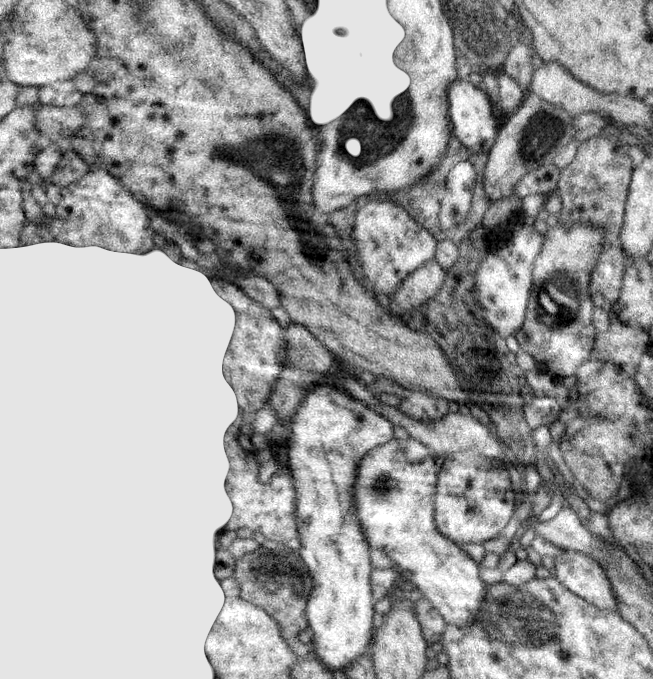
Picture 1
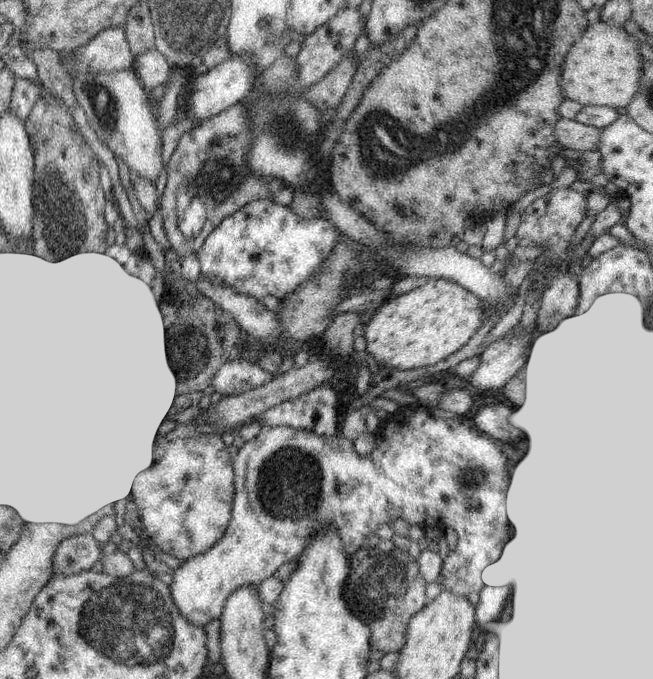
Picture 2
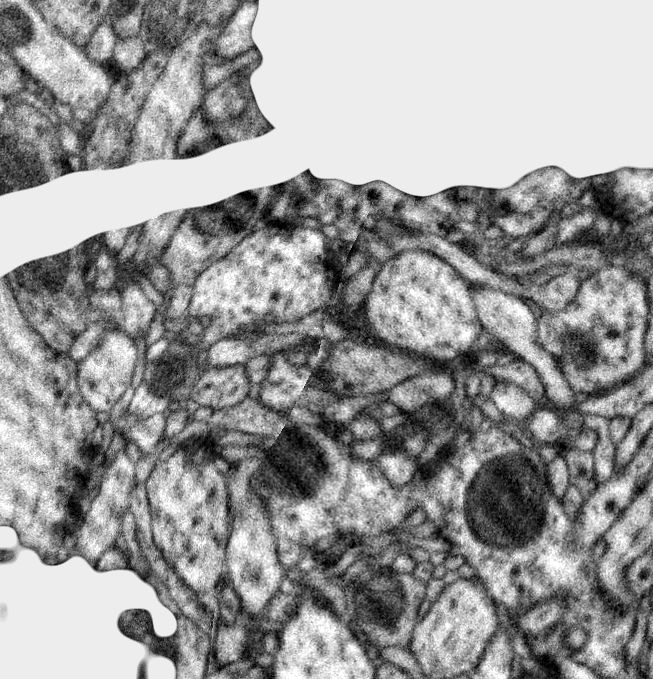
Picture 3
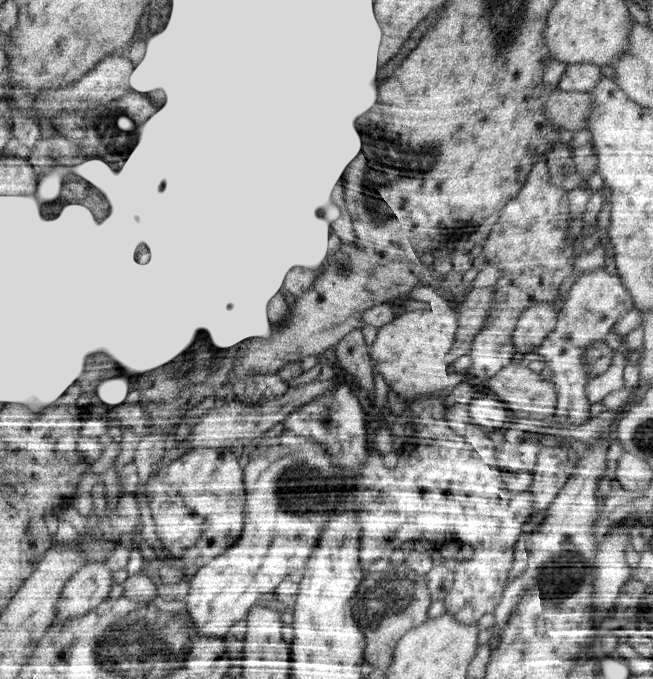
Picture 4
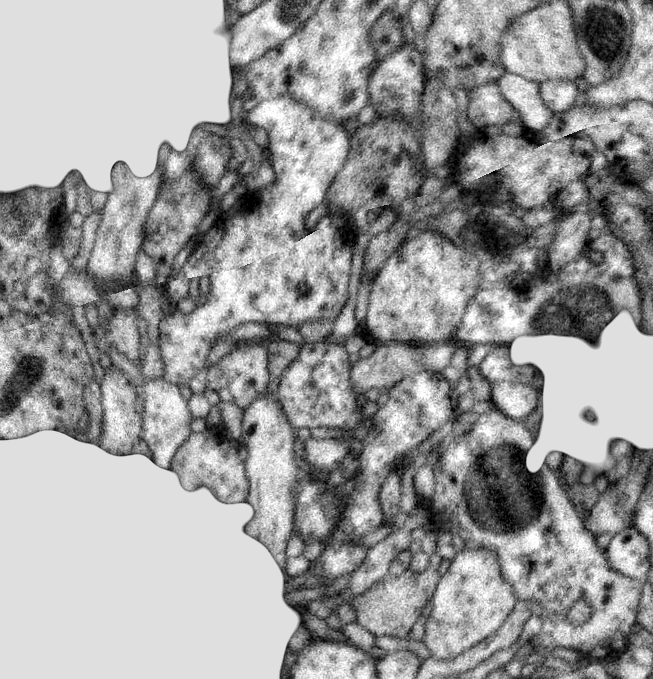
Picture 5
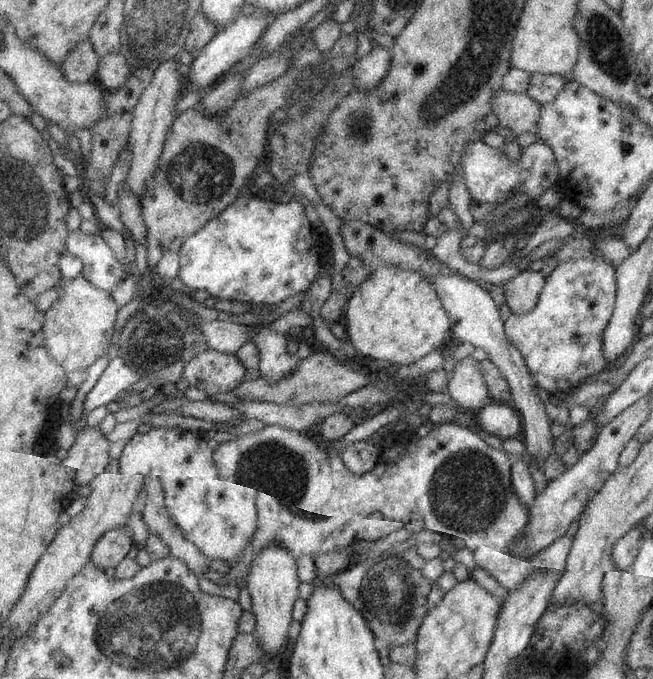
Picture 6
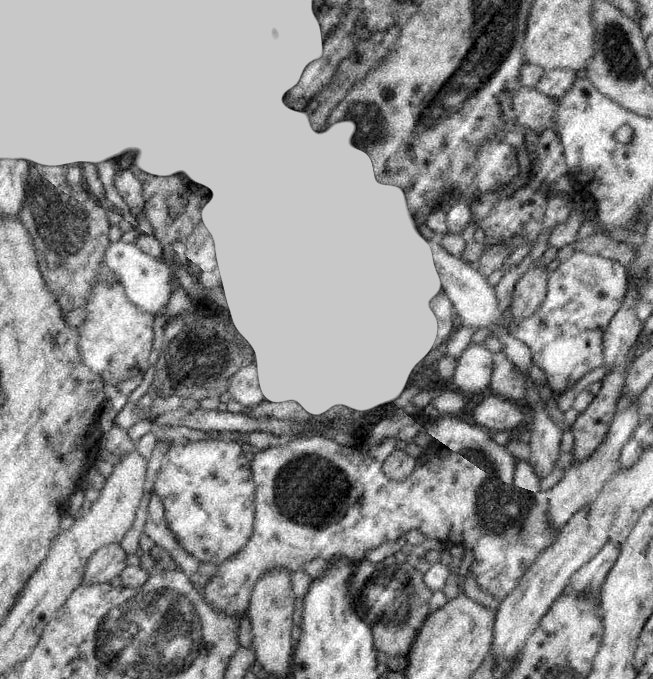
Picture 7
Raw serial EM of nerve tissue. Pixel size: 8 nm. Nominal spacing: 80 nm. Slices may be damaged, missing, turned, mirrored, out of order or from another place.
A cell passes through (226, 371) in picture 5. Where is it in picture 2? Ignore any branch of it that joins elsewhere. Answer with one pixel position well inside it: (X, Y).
(238, 376)

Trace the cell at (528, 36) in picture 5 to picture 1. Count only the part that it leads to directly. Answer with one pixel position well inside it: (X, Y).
(47, 42)

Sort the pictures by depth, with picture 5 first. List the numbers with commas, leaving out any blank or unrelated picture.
5, 3, 6, 7, 2, 4, 1

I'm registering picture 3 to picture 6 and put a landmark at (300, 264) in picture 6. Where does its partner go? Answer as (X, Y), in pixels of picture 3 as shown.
(313, 285)

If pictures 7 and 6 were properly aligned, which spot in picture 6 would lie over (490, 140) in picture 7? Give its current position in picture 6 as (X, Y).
(488, 147)

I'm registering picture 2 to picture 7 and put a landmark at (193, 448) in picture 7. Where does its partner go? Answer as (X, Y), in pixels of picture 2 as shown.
(168, 442)

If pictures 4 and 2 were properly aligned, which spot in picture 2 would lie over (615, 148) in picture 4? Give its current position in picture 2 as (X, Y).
(637, 166)

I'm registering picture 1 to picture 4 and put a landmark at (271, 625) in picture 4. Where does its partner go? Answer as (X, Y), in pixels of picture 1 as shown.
(395, 603)

